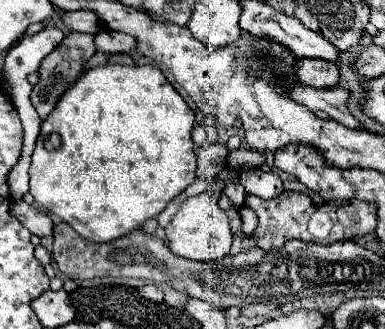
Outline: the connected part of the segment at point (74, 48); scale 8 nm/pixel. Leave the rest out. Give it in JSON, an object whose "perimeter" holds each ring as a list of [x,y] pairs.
{"perimeter":[[[71,32],[61,46],[55,48],[55,52],[51,52],[49,56],[45,56],[41,60],[41,78],[39,82],[33,86],[31,90],[31,104],[35,106],[35,110],[39,112],[39,118],[45,120],[49,116],[49,112],[55,108],[57,100],[61,98],[61,94],[71,88],[75,84],[75,80],[81,76],[83,72],[83,64],[85,60],[89,60],[93,54],[97,52],[95,48],[95,34],[85,34],[85,32]]]}

